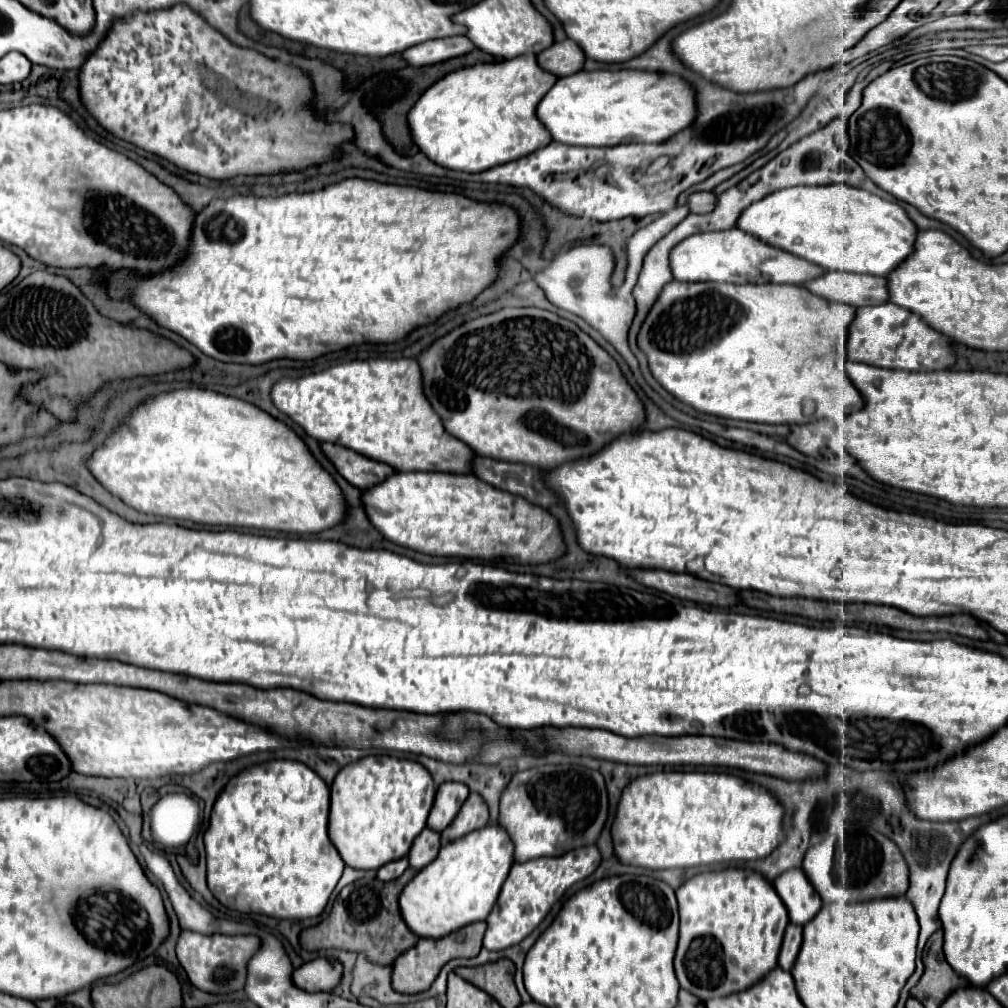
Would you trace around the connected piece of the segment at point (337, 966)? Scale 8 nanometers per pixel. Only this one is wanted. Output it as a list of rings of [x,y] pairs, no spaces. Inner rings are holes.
[[[319,957],[299,967],[293,973],[293,983],[307,993],[317,993],[317,991],[329,993],[339,985],[341,977],[343,977],[343,965],[337,959]]]

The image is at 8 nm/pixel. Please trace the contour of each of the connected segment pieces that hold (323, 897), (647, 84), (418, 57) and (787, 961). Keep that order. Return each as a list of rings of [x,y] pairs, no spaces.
[[[271,759],[239,771],[217,795],[209,827],[203,835],[207,851],[207,883],[213,897],[241,913],[263,913],[279,919],[317,917],[343,873],[343,859],[327,837],[329,787],[305,763]]]
[[[619,69],[579,71],[561,77],[541,99],[537,117],[555,141],[565,145],[607,147],[621,143],[661,143],[695,121],[697,101],[693,87],[671,73]]]
[[[465,35],[459,37],[445,37],[445,39],[431,39],[427,43],[419,43],[415,47],[409,47],[403,51],[403,57],[409,65],[421,67],[421,65],[433,65],[439,61],[447,61],[459,55],[467,55],[475,49],[471,39]]]
[[[789,923],[785,929],[781,953],[779,953],[779,967],[783,967],[785,971],[791,971],[791,967],[797,959],[797,953],[801,949],[801,941],[803,941],[803,927]]]

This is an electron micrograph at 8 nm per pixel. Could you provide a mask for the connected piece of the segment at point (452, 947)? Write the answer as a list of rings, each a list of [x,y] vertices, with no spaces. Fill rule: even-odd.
[[[479,921],[479,923],[471,923],[471,925],[451,933],[447,937],[441,937],[441,939],[419,939],[419,943],[415,947],[407,949],[393,963],[393,987],[395,987],[395,991],[399,991],[399,993],[427,991],[447,961],[451,961],[455,957],[475,957],[481,951],[483,933],[485,933],[485,921]]]

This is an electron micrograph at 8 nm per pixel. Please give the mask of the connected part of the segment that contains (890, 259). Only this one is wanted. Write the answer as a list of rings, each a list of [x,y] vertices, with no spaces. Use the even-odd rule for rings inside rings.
[[[847,183],[825,187],[799,185],[775,191],[747,207],[737,227],[827,271],[871,273],[881,277],[889,275],[913,253],[915,235],[919,233],[901,205]]]

